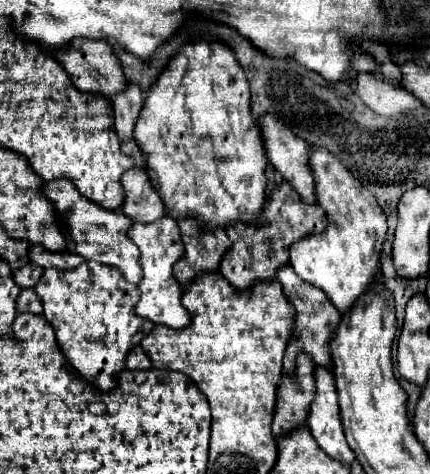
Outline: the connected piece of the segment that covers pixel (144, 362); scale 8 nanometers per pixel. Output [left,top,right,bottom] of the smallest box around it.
[126,346,150,370]

